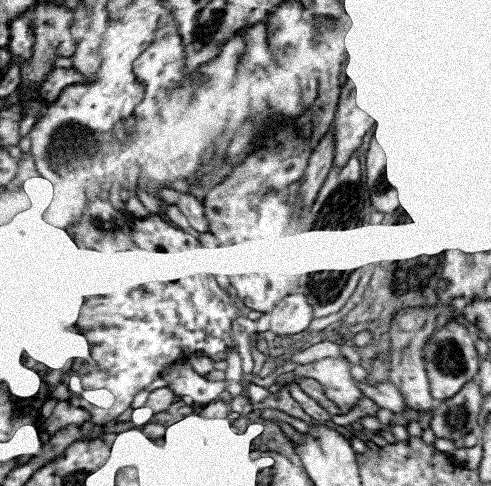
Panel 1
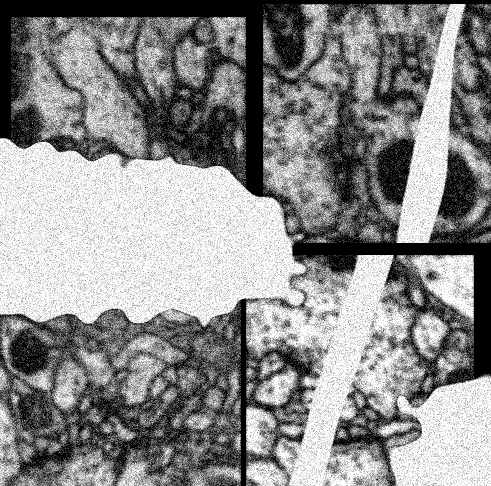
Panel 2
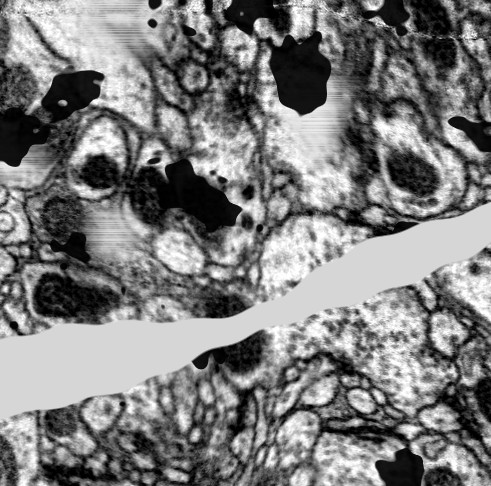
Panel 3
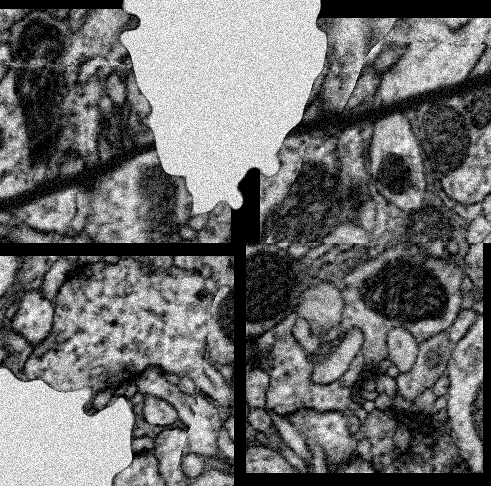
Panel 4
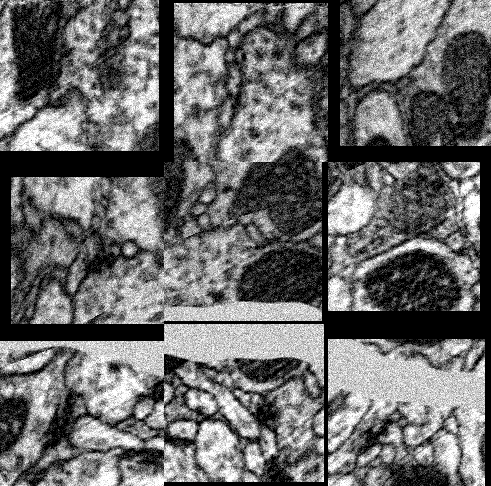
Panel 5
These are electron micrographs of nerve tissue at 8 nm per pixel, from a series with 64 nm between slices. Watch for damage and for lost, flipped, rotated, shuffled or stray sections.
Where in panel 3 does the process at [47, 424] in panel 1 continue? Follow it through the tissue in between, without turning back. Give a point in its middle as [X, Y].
[444, 419]

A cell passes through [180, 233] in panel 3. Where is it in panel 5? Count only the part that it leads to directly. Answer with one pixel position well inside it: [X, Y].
[351, 210]

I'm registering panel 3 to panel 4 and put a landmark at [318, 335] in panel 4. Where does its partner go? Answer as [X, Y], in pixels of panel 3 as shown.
[189, 409]

